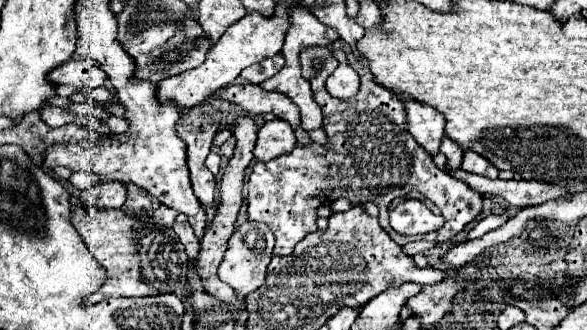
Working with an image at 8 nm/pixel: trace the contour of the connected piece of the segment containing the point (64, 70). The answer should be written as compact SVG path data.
M68 60L48 72L48 80L52 84L66 84L74 88L96 88L104 84L106 74L92 60Z

